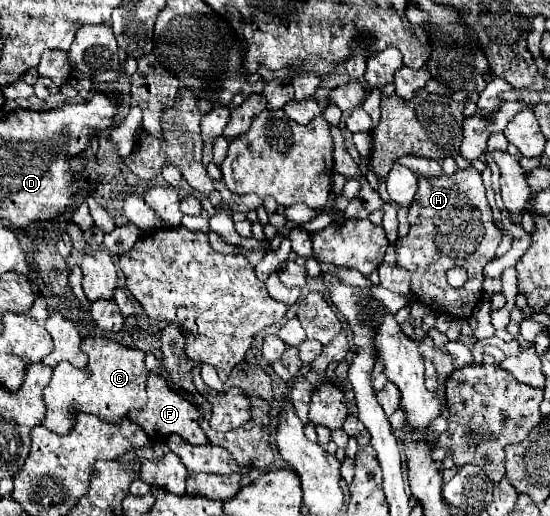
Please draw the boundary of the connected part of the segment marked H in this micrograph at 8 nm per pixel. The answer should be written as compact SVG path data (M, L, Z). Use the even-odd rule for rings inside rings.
M470 165L468 169L456 171L452 177L420 177L418 191L408 209L408 223L410 233L396 241L396 265L410 271L414 297L432 311L456 319L468 319L482 299L484 263L494 259L502 241L500 229L492 219L482 175ZM456 265L466 269L470 275L466 285L460 289L446 283L446 271Z

